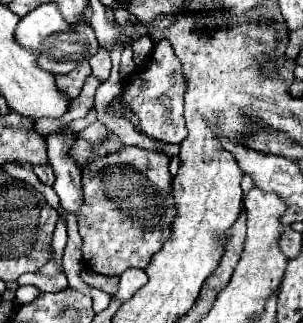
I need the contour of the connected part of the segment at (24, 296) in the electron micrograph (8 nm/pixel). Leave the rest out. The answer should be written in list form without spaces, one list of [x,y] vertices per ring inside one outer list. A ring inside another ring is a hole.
[[[18,287],[18,291],[16,291],[16,301],[18,301],[20,305],[24,305],[24,303],[28,303],[28,301],[34,301],[38,295],[40,295],[38,287]]]

